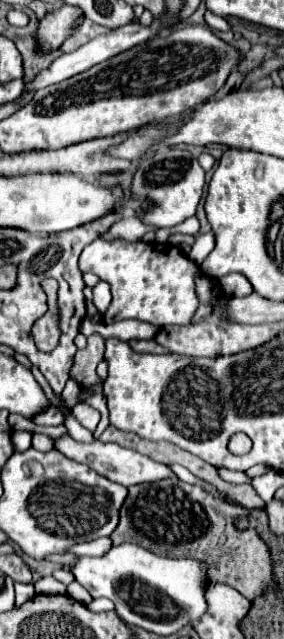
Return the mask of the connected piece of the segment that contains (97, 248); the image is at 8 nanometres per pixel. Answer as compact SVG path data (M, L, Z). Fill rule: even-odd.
M96 239L94 243L86 245L80 253L78 261L83 273L96 273L102 281L110 283L112 289L112 303L108 311L102 315L104 323L112 323L116 319L146 319L146 317L176 317L186 319L184 313L192 313L198 307L198 295L196 295L196 263L182 253L180 247L170 243L144 243L144 241L102 241Z

